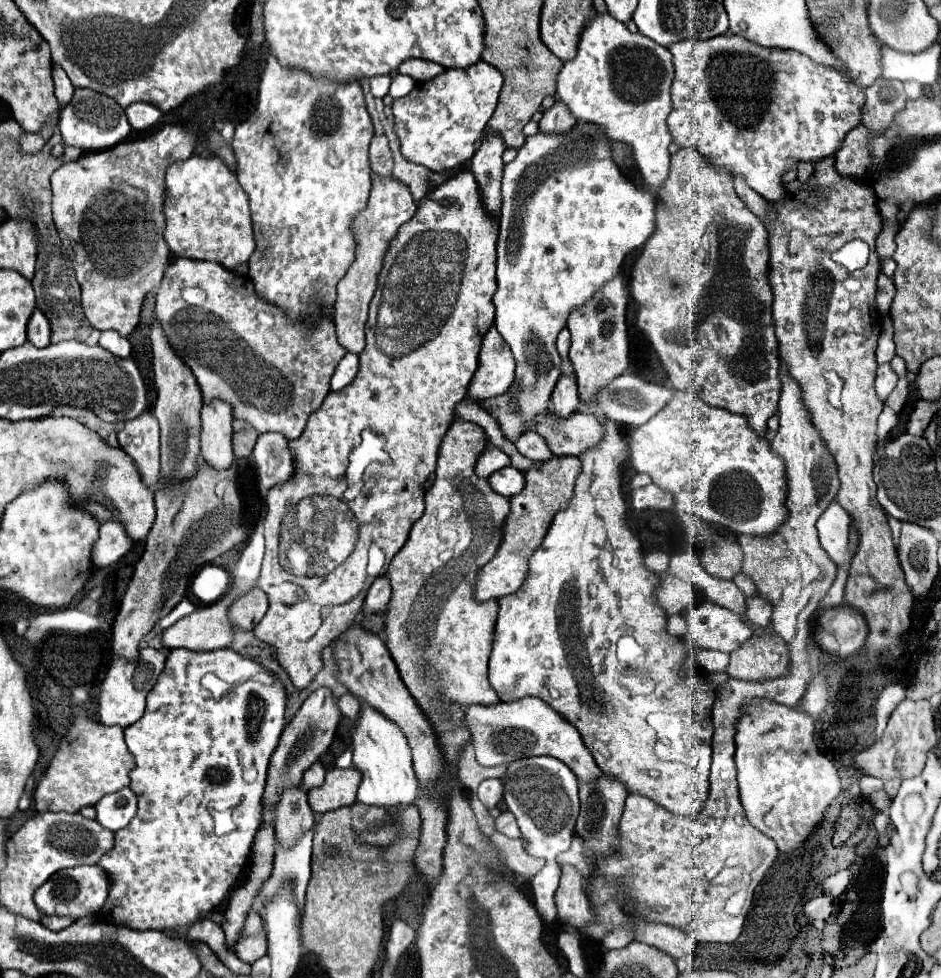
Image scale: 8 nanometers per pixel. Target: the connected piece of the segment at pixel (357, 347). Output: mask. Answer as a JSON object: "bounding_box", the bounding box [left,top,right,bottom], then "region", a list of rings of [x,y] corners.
{"bounding_box":[334,178,416,354],"region":[[[374,178],[372,180],[372,192],[368,198],[366,210],[362,210],[356,218],[354,232],[358,240],[356,248],[356,262],[350,266],[348,274],[338,284],[338,300],[334,306],[334,326],[336,326],[336,338],[340,346],[348,352],[360,354],[364,350],[364,324],[368,318],[368,304],[376,290],[376,278],[382,268],[382,260],[386,254],[386,248],[390,240],[396,236],[398,228],[408,222],[416,212],[416,202],[412,200],[408,188],[394,180],[394,178]]]}

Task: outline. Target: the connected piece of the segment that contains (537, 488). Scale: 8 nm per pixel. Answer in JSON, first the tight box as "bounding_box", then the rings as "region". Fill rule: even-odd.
{"bounding_box":[474,456,580,602],"region":[[[554,456],[552,460],[542,462],[538,468],[530,468],[524,474],[524,490],[510,500],[510,514],[502,526],[502,542],[494,554],[494,558],[484,564],[474,582],[474,600],[486,602],[492,598],[502,598],[506,594],[514,594],[528,574],[528,560],[534,550],[542,544],[550,522],[558,510],[568,504],[568,498],[574,494],[574,482],[580,474],[580,460],[578,456]]]}

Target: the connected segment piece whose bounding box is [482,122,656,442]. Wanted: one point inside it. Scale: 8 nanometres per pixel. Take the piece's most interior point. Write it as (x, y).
(569, 218)

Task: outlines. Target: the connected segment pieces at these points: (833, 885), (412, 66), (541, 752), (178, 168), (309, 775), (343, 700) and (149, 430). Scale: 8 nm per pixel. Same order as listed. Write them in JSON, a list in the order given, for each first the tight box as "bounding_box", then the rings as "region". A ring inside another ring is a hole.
[{"bounding_box":[822,870,850,898],"region":[[[842,870],[842,872],[830,876],[830,878],[826,878],[826,880],[822,882],[822,892],[824,892],[824,894],[830,894],[830,896],[836,898],[836,896],[840,896],[840,894],[846,890],[848,882],[850,882],[848,870]]]},{"bounding_box":[398,60,444,82],"region":[[[406,60],[398,66],[398,72],[414,78],[416,82],[428,82],[430,78],[438,76],[444,68],[440,64],[434,64],[434,62],[428,62],[428,60]]]},{"bounding_box":[464,698,604,784],"region":[[[522,698],[518,702],[498,702],[492,706],[470,704],[464,708],[464,720],[464,726],[470,732],[470,742],[476,748],[476,760],[482,766],[510,764],[528,756],[552,756],[566,762],[580,782],[590,784],[604,776],[584,746],[578,730],[542,700]]]},{"bounding_box":[164,156,256,270],"region":[[[190,156],[188,160],[168,166],[164,238],[172,254],[218,262],[226,270],[236,270],[238,266],[248,264],[256,244],[252,238],[248,196],[236,182],[236,174],[218,156]]]},{"bounding_box":[304,762,326,790],"region":[[[320,762],[312,764],[312,766],[304,772],[304,786],[306,786],[306,790],[320,786],[320,784],[324,782],[324,774],[326,774],[326,770],[324,770],[324,766],[322,766]]]},{"bounding_box":[336,694,360,720],"region":[[[344,694],[336,700],[336,706],[340,708],[340,712],[350,718],[350,720],[356,720],[358,716],[358,708],[360,708],[360,700],[354,696],[354,694]]]},{"bounding_box":[118,412,160,488],"region":[[[150,412],[140,414],[138,418],[124,424],[118,432],[120,448],[134,460],[142,482],[148,488],[154,488],[160,474],[160,454],[158,454],[158,422]]]}]

